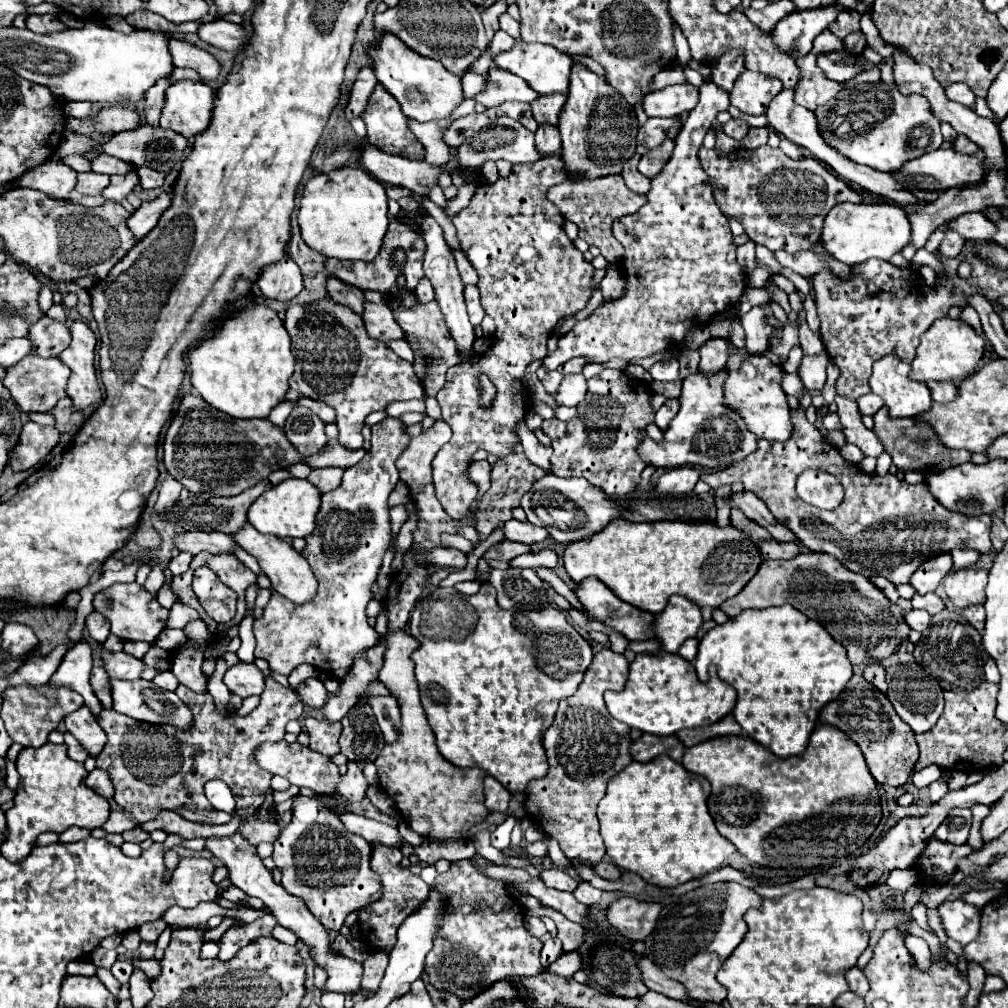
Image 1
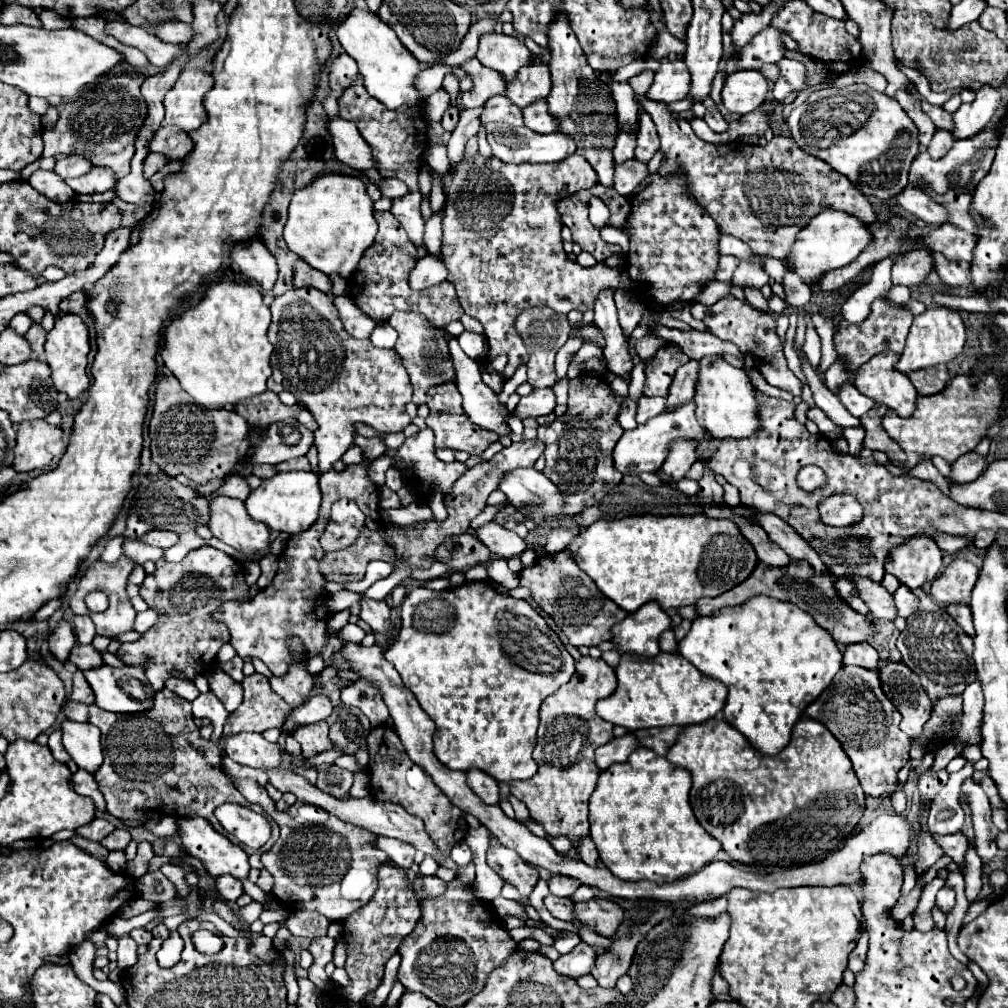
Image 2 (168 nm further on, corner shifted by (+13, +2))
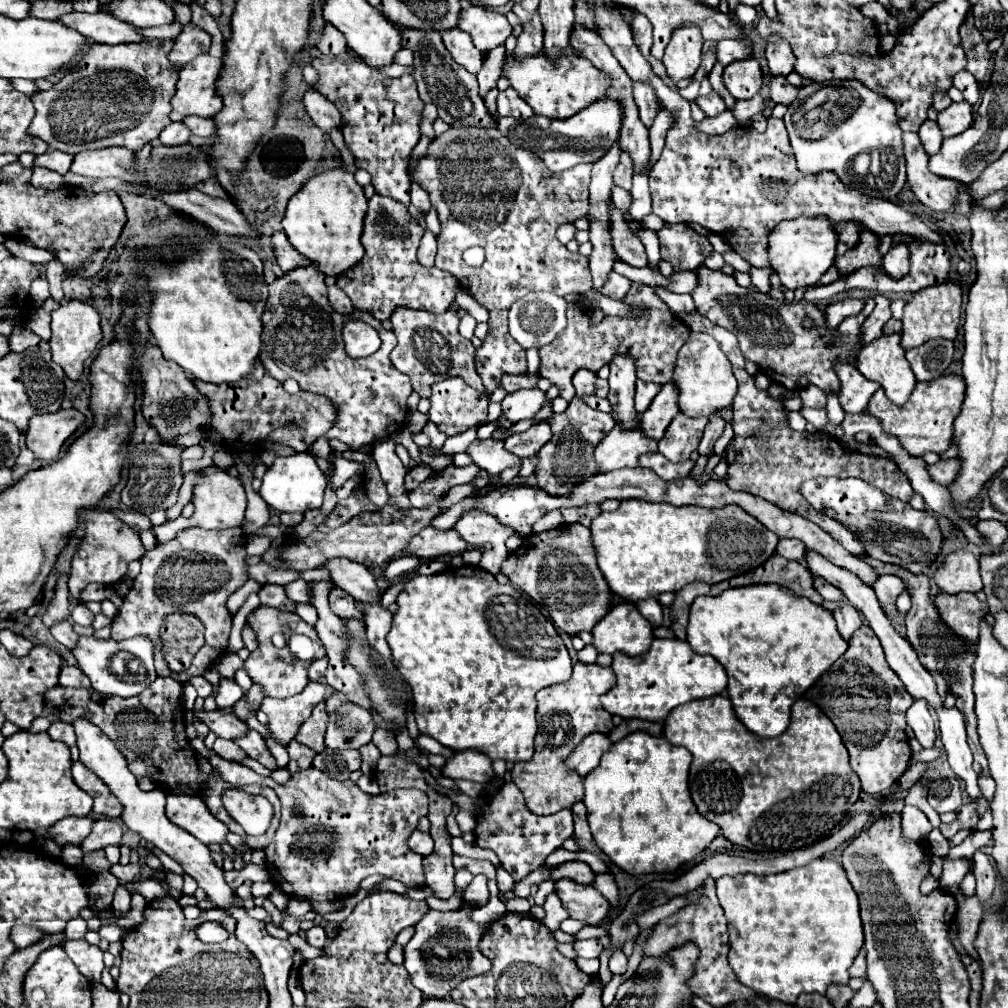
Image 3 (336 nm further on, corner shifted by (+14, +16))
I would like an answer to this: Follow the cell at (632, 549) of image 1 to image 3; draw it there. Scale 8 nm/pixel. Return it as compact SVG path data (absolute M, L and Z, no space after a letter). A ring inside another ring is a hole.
M628 498L622 500L614 512L602 512L590 524L592 546L596 550L598 568L602 570L610 590L620 600L646 600L658 598L664 592L678 592L686 584L698 580L716 584L738 574L746 574L756 566L764 564L776 548L778 536L766 530L756 518L746 514L740 506L724 508L702 508L702 506L672 506L672 504L654 504L648 500Z

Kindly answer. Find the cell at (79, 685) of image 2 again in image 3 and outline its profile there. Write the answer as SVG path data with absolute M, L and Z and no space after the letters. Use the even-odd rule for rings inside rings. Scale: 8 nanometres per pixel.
M62 666L60 684L72 686L72 688L90 688L88 676L84 676L84 672L80 672L78 666Z

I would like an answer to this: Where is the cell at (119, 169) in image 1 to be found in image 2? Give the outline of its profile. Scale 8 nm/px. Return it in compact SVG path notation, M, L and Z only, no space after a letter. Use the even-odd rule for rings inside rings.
M63 156L55 164L55 174L61 176L63 180L67 180L71 176L83 176L83 174L87 174L91 170L91 166L93 164L87 158L83 158L83 156L67 156L67 158Z

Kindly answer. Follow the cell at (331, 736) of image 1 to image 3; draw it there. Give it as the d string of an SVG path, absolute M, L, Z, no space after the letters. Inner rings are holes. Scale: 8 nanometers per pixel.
M318 704L310 718L304 720L304 724L300 726L300 732L296 734L296 740L300 744L306 744L308 748L312 748L314 752L322 752L324 750L324 732L328 726L328 714L324 704Z

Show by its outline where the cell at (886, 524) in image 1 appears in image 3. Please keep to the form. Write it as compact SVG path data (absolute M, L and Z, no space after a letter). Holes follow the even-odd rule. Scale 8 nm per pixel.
M692 310L686 314L676 314L680 320L688 324L692 332L706 332L710 334L718 344L720 350L728 356L734 368L734 376L738 380L738 394L734 398L734 418L732 418L732 428L734 428L734 438L724 450L724 458L728 462L728 486L734 490L742 490L754 496L760 496L772 504L776 504L782 510L800 514L814 524L818 524L824 532L828 532L836 542L840 542L848 552L856 554L858 558L866 558L868 554L864 552L864 540L858 538L856 532L844 528L832 518L824 518L824 514L816 512L804 496L800 496L800 484L806 480L818 478L818 476L840 476L840 478L860 478L866 484L872 484L874 488L884 490L888 496L900 498L904 502L910 502L914 496L912 486L908 484L906 476L896 468L896 464L888 458L882 456L866 456L856 450L848 450L840 446L842 442L836 440L836 436L816 430L816 432L794 432L788 426L788 410L782 404L782 398L772 398L768 390L760 390L754 382L754 376L750 376L744 370L744 358L738 348L738 340L732 332L726 328L720 328L712 324L706 316L700 316L700 312Z

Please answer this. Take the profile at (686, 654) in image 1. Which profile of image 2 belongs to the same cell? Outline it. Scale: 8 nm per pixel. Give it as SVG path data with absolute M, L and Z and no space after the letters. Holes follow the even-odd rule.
M665 630L661 636L659 636L659 646L663 652L673 652L677 648L677 642L675 642L675 636L673 636L673 630Z

